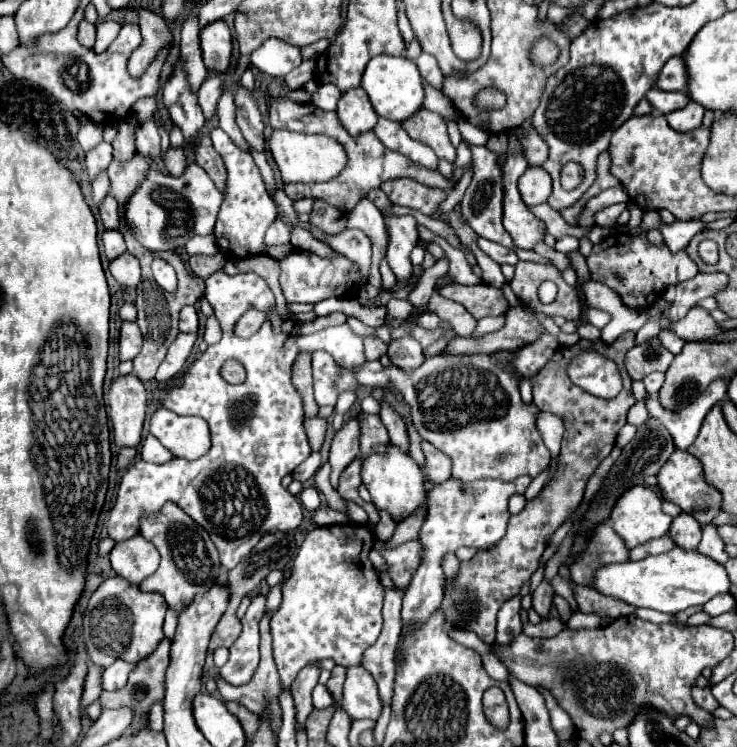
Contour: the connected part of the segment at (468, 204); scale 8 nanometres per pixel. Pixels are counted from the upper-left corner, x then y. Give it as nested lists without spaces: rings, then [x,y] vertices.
[[[473,146],[473,180],[461,200],[461,210],[465,220],[469,222],[469,226],[475,230],[477,236],[487,238],[491,242],[497,242],[505,248],[513,250],[513,240],[511,236],[505,232],[503,224],[501,224],[501,200],[503,200],[503,192],[501,192],[501,168],[497,164],[497,154],[493,154],[491,150],[487,150],[485,146]]]

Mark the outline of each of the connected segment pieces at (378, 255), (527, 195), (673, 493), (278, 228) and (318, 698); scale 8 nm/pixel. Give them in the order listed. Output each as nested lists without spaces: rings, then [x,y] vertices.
[[[361,198],[359,204],[355,206],[355,210],[347,216],[347,220],[349,220],[347,222],[349,228],[359,228],[371,238],[371,242],[373,242],[373,266],[371,266],[369,282],[373,286],[381,286],[379,262],[383,258],[383,252],[387,250],[387,230],[385,230],[383,214],[379,212],[379,208],[371,200]]]
[[[529,166],[519,178],[519,192],[527,206],[537,206],[547,202],[551,192],[549,174],[541,166]]]
[[[675,450],[675,452],[671,454],[671,458],[661,466],[661,470],[659,470],[659,474],[657,474],[657,486],[659,486],[659,490],[661,490],[663,500],[677,504],[683,512],[687,512],[687,514],[691,514],[693,518],[697,518],[697,522],[699,522],[701,526],[711,524],[713,518],[715,518],[715,516],[719,514],[719,510],[721,510],[721,494],[717,492],[717,488],[713,488],[713,486],[705,480],[701,462],[699,462],[695,456],[691,456],[689,452],[685,452],[685,450]]]
[[[275,220],[265,234],[264,243],[267,246],[281,246],[287,242],[289,242],[289,228],[285,224],[281,224],[279,220]]]
[[[317,684],[313,688],[313,706],[319,708],[319,710],[333,706],[333,698],[329,696],[329,690],[323,684]]]

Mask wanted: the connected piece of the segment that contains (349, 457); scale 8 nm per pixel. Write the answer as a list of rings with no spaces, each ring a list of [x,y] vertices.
[[[349,420],[333,438],[331,442],[331,454],[329,462],[333,466],[331,470],[331,486],[338,487],[341,472],[359,456],[359,424],[357,420]]]

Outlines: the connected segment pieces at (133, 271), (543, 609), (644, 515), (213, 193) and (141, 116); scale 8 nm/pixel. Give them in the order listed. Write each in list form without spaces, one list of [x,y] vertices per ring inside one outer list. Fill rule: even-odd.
[[[125,252],[121,254],[117,260],[111,262],[109,266],[113,278],[121,284],[121,286],[127,286],[127,288],[137,288],[139,280],[141,280],[141,268],[139,268],[139,260]]]
[[[543,580],[543,582],[537,586],[535,594],[533,594],[533,608],[535,608],[535,612],[541,614],[543,618],[547,618],[547,614],[549,614],[549,608],[551,608],[551,604],[553,604],[553,596],[555,596],[555,590],[553,590],[551,582],[547,582],[547,580]]]
[[[641,484],[629,488],[629,492],[625,492],[625,496],[619,496],[619,500],[615,502],[615,506],[611,510],[611,526],[621,536],[621,540],[625,542],[627,548],[635,548],[637,544],[665,536],[669,532],[671,520],[673,518],[661,510],[661,498],[651,488],[641,486]]]
[[[191,162],[183,176],[175,178],[169,174],[161,174],[155,168],[147,170],[145,180],[137,186],[131,198],[125,204],[125,222],[131,234],[149,250],[177,250],[185,246],[191,236],[207,236],[213,234],[213,226],[217,220],[217,212],[221,208],[223,196],[215,188],[213,180],[205,174],[205,170]]]
[[[139,98],[131,108],[131,112],[135,114],[137,120],[147,120],[149,116],[157,118],[157,110],[159,108],[157,108],[157,100],[155,98]]]

